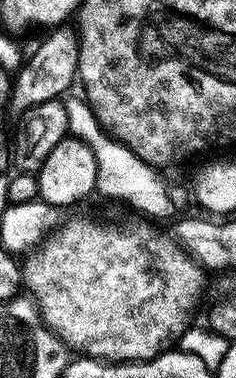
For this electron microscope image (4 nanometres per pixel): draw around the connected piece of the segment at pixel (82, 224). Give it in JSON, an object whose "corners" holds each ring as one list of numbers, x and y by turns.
{"corners":[[72,218,57,234,49,233,43,239,42,244,37,245,23,259,23,285,26,290,28,288,27,293,34,299,36,309,40,311,40,317,44,320,44,325,55,332,64,341,65,346,81,355,99,358,105,362,146,362,149,358,156,358,173,349,188,327,193,325,195,318,192,317,196,314,196,305,199,304,200,297,204,294,205,267,201,266,175,237,167,238,162,231,147,226,147,221,141,221,137,226,115,226,112,222,91,222,88,218]]}

